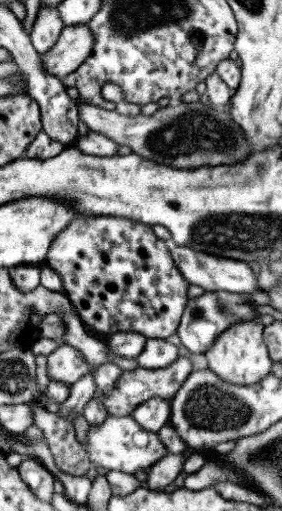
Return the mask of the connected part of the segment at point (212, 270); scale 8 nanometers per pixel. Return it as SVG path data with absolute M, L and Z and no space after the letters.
M167 240L169 253L173 257L173 263L177 267L177 271L181 273L181 277L187 281L189 285L197 285L204 291L223 291L235 294L251 294L259 289L257 285L257 277L253 274L253 270L246 262L238 261L230 258L214 257L211 254L203 254L197 250L191 250L187 246L177 246L175 243Z

